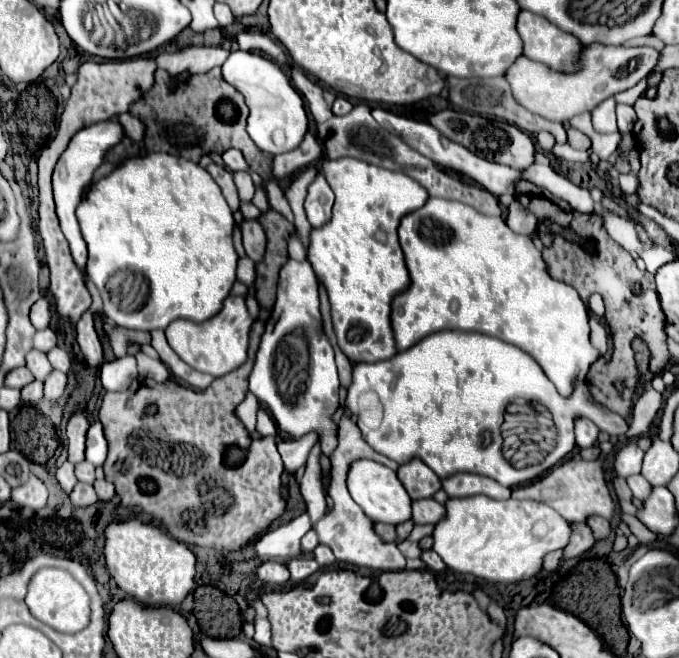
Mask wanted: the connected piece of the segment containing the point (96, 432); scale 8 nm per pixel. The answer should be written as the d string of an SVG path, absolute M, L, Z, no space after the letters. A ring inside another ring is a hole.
M93 421L91 427L89 427L89 431L87 431L87 451L85 451L85 457L95 467L101 467L105 463L107 441L103 437L103 429L101 429L99 421Z

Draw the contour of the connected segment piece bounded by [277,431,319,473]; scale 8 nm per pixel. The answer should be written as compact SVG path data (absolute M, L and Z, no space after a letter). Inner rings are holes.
M311 431L311 433L303 435L297 441L277 443L278 451L283 463L285 463L285 469L289 473L295 473L299 467L305 465L307 455L309 455L309 449L315 445L317 439L319 439L319 435L315 431Z

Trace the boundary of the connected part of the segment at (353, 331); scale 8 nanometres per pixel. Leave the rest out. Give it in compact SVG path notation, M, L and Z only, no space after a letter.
M343 157L343 159L325 159L321 165L321 173L335 193L333 219L311 233L311 251L309 261L317 273L317 279L327 287L333 329L337 335L337 343L351 363L359 361L385 361L397 355L395 335L391 329L391 301L409 287L409 271L405 267L403 251L397 239L397 227L403 215L423 207L427 201L427 191L415 183L411 177L395 171L387 171L383 167L375 167L371 163Z

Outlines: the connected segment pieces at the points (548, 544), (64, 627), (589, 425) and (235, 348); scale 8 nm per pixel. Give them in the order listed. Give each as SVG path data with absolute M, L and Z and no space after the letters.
M485 495L449 499L447 519L435 525L433 551L459 573L469 573L489 583L521 583L537 577L547 553L565 549L573 527L557 511L541 501L493 501Z
M49 567L49 569L37 571L29 583L25 603L33 617L37 617L41 623L49 625L51 629L55 629L59 633L67 633L67 635L79 633L91 621L91 607L89 607L87 591L63 569Z
M575 417L575 441L579 449L593 447L597 443L597 435L599 435L599 427L591 419Z
M229 295L227 301L223 303L223 311L215 317L211 317L205 323L193 323L193 321L175 321L171 327L167 327L165 335L167 341L171 343L171 349L193 369L213 375L213 377L223 377L235 369L239 369L247 361L247 347L249 347L249 331L251 331L253 319L247 311L245 299L243 297L233 297Z

